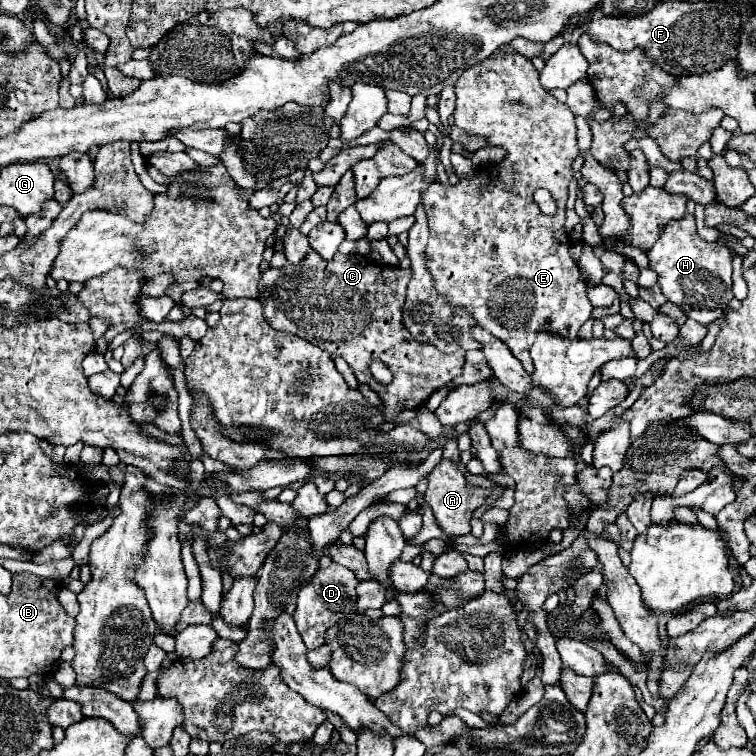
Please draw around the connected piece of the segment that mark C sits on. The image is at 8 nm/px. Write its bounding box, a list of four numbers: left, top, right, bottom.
[258,250,464,420]

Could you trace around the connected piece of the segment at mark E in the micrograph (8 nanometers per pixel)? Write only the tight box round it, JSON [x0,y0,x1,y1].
[424,52,594,374]

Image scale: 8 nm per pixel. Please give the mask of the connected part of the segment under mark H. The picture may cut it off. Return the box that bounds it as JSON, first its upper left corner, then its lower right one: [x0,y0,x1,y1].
[648,214,734,324]

